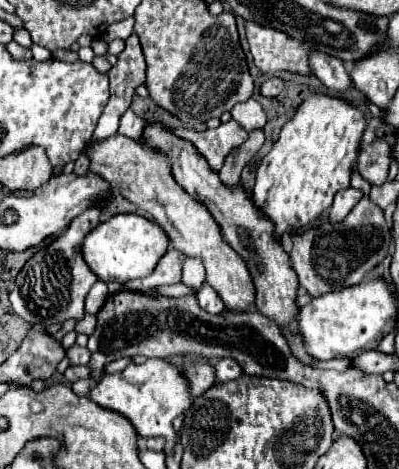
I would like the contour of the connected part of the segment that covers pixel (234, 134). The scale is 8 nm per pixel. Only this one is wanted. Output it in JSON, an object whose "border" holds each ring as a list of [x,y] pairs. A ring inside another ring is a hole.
{"border":[[[235,119],[223,123],[217,129],[207,131],[193,131],[193,129],[171,129],[171,131],[191,141],[215,171],[221,169],[227,153],[247,139],[247,131]]]}

